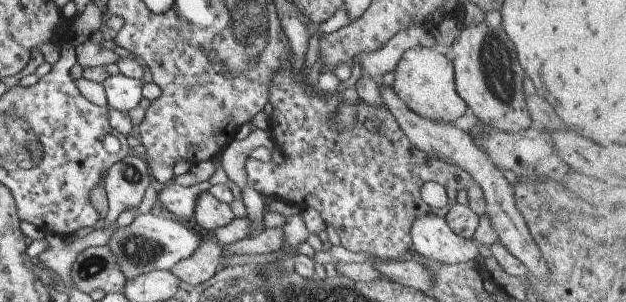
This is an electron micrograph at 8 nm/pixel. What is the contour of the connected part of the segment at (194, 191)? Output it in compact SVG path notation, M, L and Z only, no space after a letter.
M172 179L169 183L159 188L159 193L157 193L156 202L179 219L189 219L193 215L195 209L195 201L197 197L203 193L203 191L208 191L208 182L195 183L191 187L181 187L177 185Z

